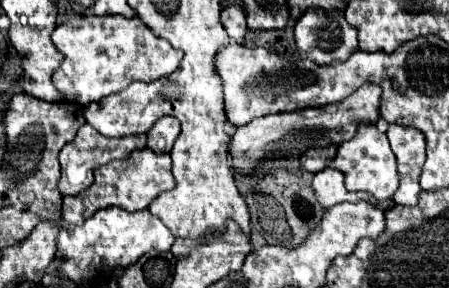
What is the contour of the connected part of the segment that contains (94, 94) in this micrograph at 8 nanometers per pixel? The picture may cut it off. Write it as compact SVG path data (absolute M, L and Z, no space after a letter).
M74 16L54 30L52 42L64 56L60 68L52 74L52 82L66 100L80 102L82 106L98 102L102 96L120 92L136 80L152 82L156 78L164 78L174 72L182 60L180 50L154 36L136 16Z

